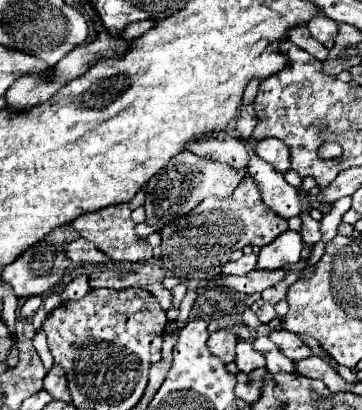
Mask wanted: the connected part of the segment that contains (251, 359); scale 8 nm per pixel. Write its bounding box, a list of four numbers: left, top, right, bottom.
[236,340,266,374]

